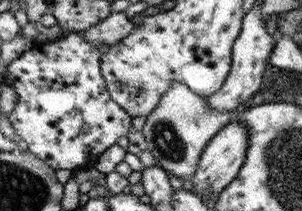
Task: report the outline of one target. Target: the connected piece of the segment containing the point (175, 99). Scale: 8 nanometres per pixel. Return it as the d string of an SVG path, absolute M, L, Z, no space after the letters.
M172 81L156 107L146 115L141 135L157 167L164 169L170 176L190 180L206 143L222 126L230 122L232 116L226 111L208 109L207 97L192 93L184 83Z

